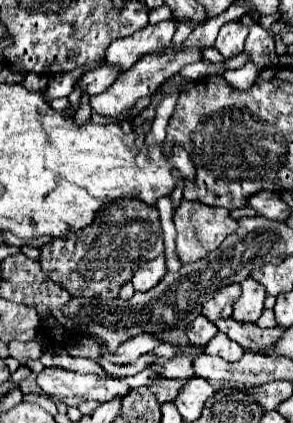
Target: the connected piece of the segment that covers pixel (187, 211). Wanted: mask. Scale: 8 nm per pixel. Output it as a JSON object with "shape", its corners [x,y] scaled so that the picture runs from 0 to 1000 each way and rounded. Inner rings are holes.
{"shape":[[[631,475],[611,485],[611,494],[597,499],[597,537],[604,537],[604,608],[611,617],[631,626],[631,622],[652,622],[652,617],[679,617],[693,612],[706,598],[734,593],[761,565],[788,551],[802,551],[809,541],[809,522],[782,508],[775,494],[747,494],[747,489],[706,489],[706,485],[686,485],[686,480],[659,480],[659,475]]]}

